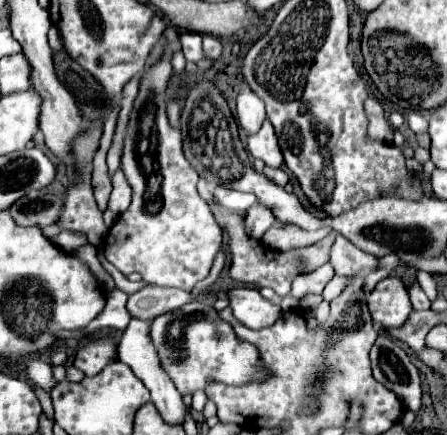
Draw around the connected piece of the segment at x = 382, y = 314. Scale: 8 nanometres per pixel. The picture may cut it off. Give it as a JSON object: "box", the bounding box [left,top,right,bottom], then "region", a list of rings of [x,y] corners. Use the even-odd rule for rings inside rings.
{"box":[367,276,413,330],"region":[[[395,276],[381,280],[369,294],[367,304],[372,319],[387,330],[401,328],[413,312],[407,288],[401,282],[401,278]]]}

